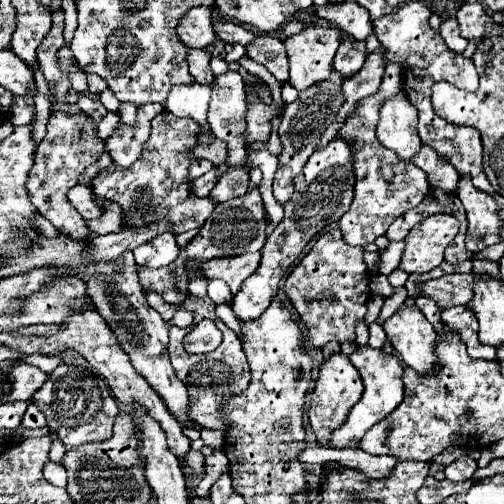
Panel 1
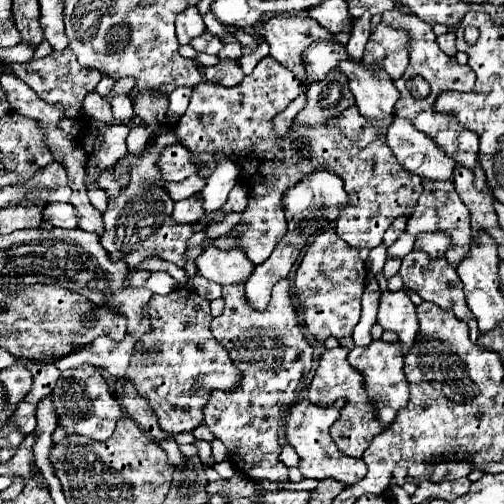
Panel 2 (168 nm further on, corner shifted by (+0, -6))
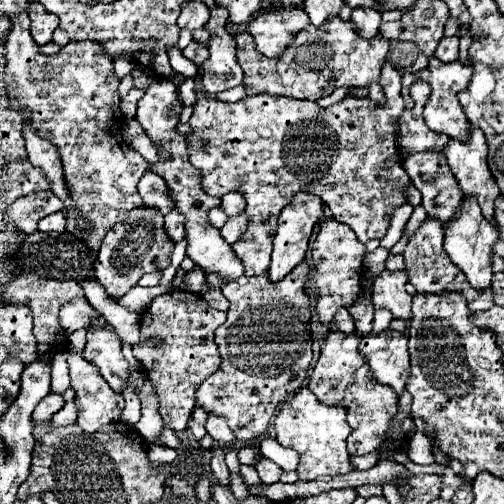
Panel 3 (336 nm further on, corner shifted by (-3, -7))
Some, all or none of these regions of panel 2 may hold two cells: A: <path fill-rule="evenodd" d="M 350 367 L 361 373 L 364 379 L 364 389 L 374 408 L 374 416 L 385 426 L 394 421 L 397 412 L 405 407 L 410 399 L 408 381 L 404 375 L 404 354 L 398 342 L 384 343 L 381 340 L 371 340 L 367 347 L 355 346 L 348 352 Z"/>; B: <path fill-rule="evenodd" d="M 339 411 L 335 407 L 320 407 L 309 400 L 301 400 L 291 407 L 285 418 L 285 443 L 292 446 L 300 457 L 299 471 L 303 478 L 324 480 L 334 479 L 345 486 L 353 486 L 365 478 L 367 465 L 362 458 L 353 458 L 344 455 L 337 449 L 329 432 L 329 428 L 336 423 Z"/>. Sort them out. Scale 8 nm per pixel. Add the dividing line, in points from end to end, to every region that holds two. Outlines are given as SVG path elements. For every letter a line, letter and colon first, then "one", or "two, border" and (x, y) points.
A: one
B: one

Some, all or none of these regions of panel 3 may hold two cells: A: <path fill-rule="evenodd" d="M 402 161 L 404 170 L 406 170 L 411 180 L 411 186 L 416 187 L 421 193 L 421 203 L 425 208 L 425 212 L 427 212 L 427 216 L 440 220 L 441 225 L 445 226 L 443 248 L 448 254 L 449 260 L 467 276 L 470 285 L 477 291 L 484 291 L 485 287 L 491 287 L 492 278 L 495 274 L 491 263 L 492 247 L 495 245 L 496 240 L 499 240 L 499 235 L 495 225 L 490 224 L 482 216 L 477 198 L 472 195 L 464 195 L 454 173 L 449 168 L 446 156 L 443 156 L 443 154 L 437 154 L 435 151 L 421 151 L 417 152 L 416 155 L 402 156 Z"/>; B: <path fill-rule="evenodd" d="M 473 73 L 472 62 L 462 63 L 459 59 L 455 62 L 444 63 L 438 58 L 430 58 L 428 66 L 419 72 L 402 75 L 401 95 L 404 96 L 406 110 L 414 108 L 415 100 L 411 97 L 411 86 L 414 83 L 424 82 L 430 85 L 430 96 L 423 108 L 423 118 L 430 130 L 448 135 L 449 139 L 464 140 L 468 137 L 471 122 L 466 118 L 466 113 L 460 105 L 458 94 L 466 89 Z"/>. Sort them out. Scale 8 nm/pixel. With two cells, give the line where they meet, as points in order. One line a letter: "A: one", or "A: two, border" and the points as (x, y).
A: two, border (465, 195), (461, 199), (459, 208), (445, 226)
B: one

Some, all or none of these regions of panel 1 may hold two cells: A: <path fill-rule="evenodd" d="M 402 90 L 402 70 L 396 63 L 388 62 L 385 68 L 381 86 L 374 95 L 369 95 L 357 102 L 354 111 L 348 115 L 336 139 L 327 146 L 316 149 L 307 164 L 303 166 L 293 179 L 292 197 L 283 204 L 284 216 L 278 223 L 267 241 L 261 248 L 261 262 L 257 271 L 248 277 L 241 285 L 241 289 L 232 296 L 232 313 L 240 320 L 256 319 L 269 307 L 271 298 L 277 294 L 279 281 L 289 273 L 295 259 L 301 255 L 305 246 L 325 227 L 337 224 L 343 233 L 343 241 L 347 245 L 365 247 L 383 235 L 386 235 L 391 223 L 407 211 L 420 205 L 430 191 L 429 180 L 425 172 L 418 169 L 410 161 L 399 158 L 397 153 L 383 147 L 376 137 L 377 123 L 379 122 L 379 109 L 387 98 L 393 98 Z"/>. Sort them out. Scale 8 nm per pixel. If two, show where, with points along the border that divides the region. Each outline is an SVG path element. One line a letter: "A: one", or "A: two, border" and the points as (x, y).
A: two, border (336, 138), (341, 138), (352, 149), (351, 161), (354, 173), (352, 201), (337, 223)

